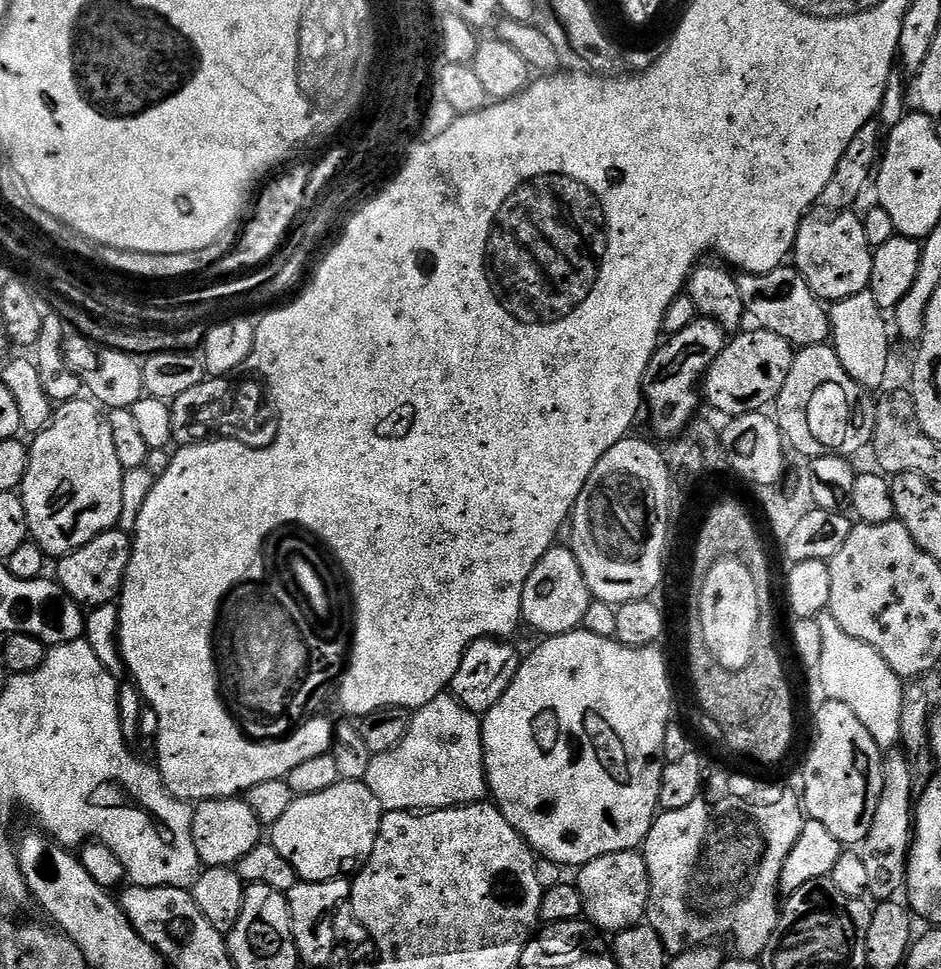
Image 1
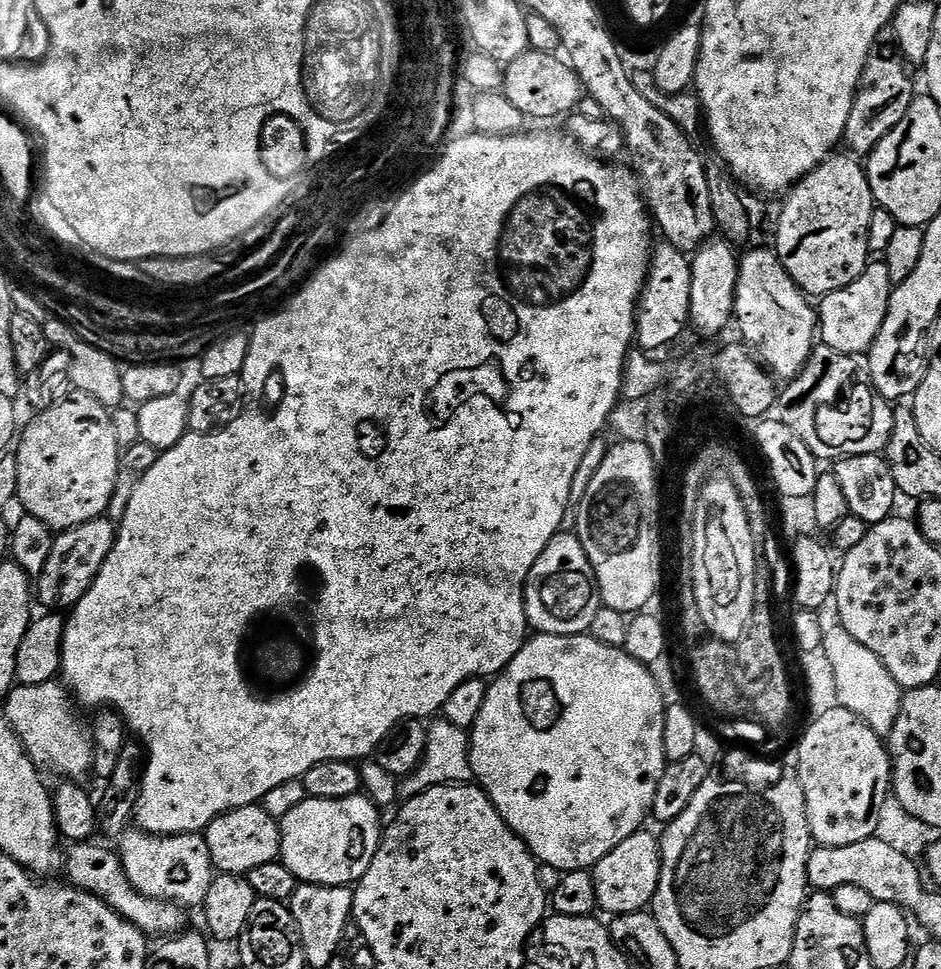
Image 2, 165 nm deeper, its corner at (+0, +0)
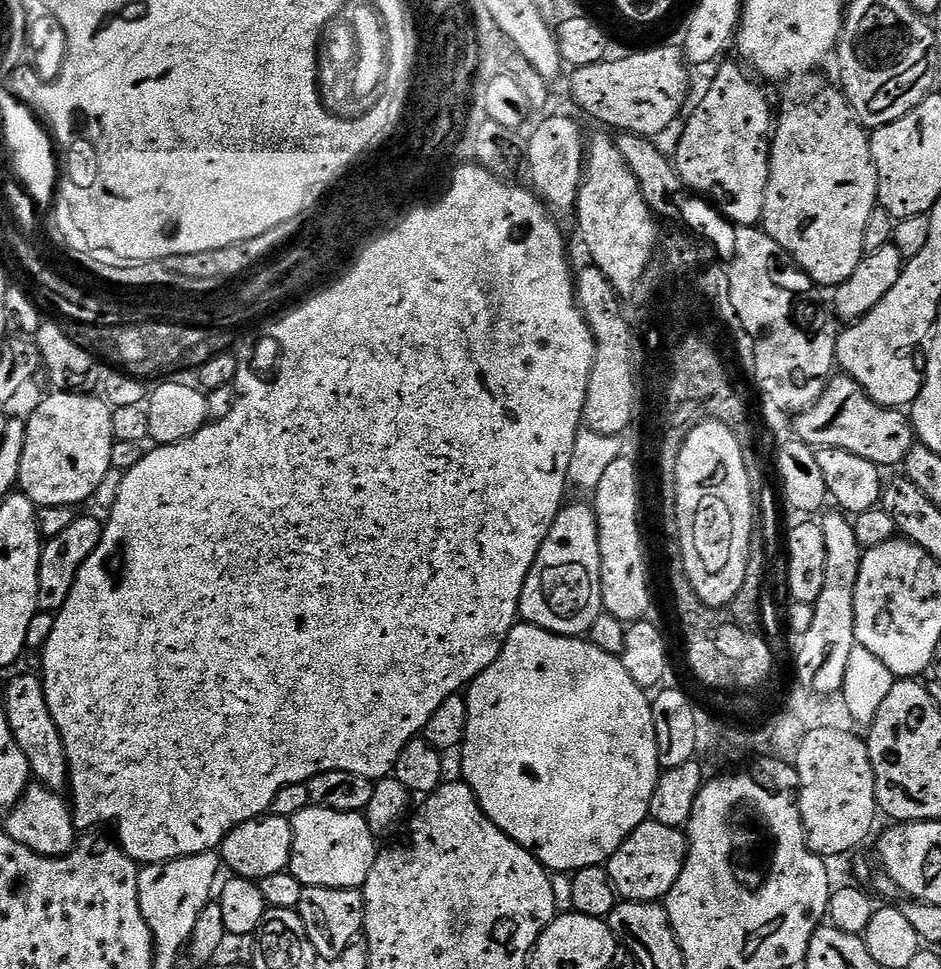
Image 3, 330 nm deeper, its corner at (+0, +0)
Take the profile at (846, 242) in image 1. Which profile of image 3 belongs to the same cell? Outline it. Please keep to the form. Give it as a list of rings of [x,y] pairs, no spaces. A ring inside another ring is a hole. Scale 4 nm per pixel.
[[[833,88],[818,93],[805,104],[786,109],[781,116],[779,113],[770,140],[768,189],[762,221],[764,231],[775,238],[778,246],[790,249],[792,259],[815,284],[821,286],[844,284],[850,274],[858,270],[858,262],[866,254],[866,222],[870,222],[870,214],[878,206],[880,195],[880,175],[872,157],[869,129],[860,123],[843,91]]]

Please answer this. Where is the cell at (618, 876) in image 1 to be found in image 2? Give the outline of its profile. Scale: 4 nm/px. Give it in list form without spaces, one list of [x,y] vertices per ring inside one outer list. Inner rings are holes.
[[[648,831],[630,834],[626,842],[618,842],[606,858],[596,863],[592,877],[598,894],[596,906],[601,913],[609,912],[609,917],[615,918],[631,912],[643,912],[651,905],[660,877],[660,842],[657,833]]]

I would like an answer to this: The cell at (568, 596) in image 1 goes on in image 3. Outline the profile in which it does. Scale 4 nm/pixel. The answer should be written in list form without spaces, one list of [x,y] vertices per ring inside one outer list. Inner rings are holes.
[[[565,503],[558,518],[554,518],[554,526],[550,526],[550,534],[546,534],[546,542],[542,542],[542,550],[526,578],[520,616],[547,632],[580,638],[603,611],[600,527],[595,507]]]

